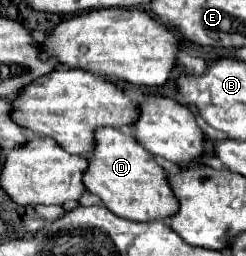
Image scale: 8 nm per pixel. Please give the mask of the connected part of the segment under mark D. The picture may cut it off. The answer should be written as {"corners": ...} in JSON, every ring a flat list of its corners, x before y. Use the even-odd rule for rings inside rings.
{"corners":[[101,127,95,133,95,151,89,157,89,171,83,175,89,193,95,193,119,217,129,221,161,221,179,211,179,201,169,187,165,169,147,153,137,139,123,129]]}

